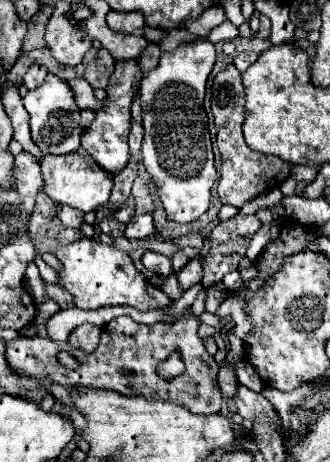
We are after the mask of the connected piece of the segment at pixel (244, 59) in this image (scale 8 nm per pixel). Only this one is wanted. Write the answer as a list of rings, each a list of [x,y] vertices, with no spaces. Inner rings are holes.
[[[243,52],[234,58],[233,63],[239,68],[239,72],[245,72],[245,68],[255,62],[258,56],[255,52]]]

